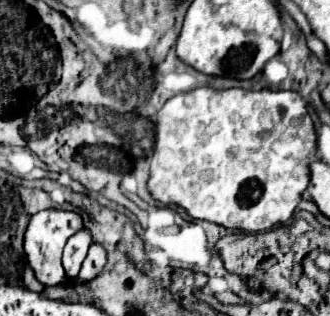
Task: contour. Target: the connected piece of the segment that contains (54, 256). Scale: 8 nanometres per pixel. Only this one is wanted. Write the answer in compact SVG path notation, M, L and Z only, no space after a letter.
M47 208L47 210L41 210L37 214L31 216L29 220L29 226L27 226L27 232L25 232L25 240L23 240L23 250L25 250L25 256L27 256L27 262L31 266L31 270L35 272L35 278L45 284L45 286L65 286L65 288L71 288L67 286L71 282L71 278L65 274L63 270L63 264L61 264L61 254L63 254L63 248L65 248L65 242L77 234L79 230L83 228L83 218L73 212L73 210L55 210L55 208Z

